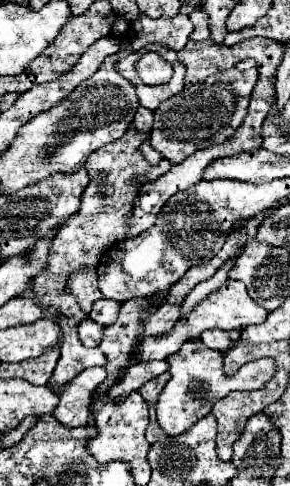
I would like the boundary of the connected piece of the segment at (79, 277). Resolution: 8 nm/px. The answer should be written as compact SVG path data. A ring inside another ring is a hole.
M78 271L72 273L70 279L70 293L78 299L80 307L88 313L94 305L94 301L98 301L102 297L100 289L98 289L98 275L96 271Z

